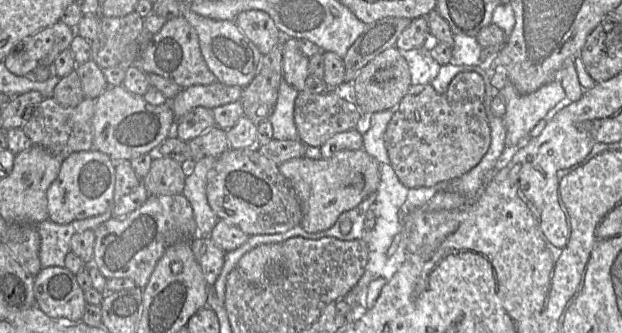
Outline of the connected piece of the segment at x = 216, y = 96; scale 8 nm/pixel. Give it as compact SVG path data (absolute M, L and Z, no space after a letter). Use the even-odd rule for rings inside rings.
M219 82L183 88L172 100L169 100L175 116L175 125L177 120L196 107L214 109L239 101L243 88L228 86Z

